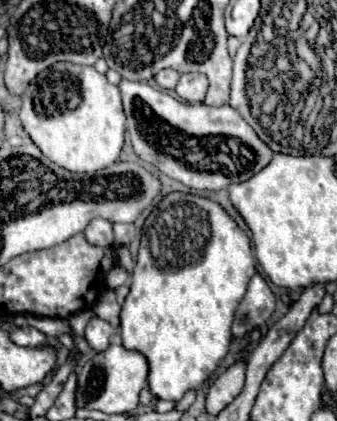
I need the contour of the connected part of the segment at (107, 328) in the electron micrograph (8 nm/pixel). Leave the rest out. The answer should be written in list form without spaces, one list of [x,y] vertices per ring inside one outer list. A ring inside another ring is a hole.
[[[94,316],[84,332],[84,338],[88,340],[88,344],[96,350],[96,352],[104,352],[108,348],[108,340],[110,336],[116,334],[116,328],[112,328],[108,322],[100,320],[98,316]]]

